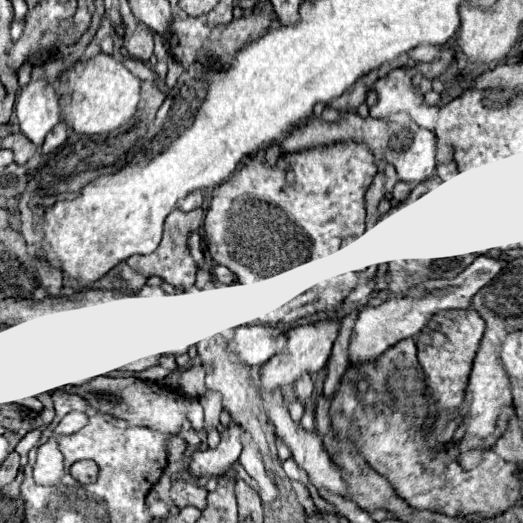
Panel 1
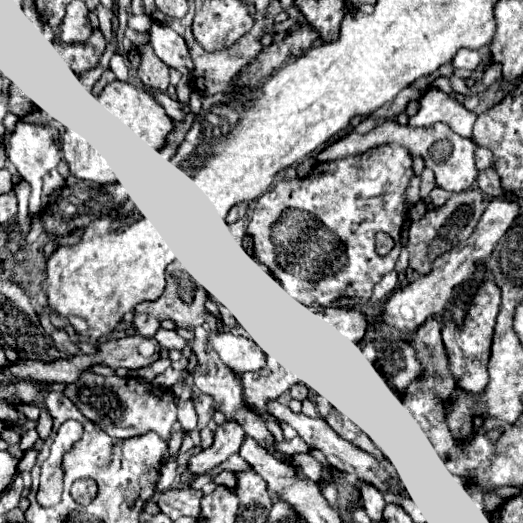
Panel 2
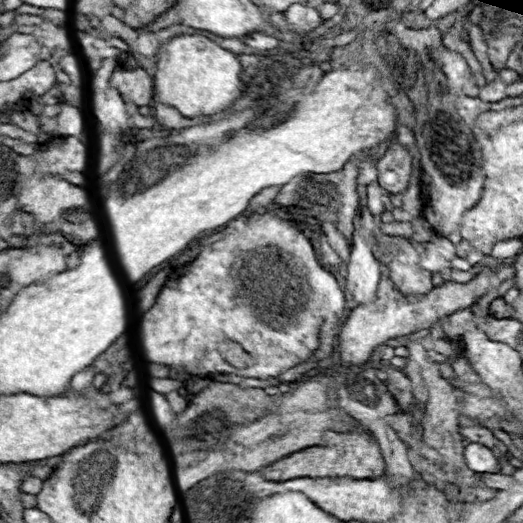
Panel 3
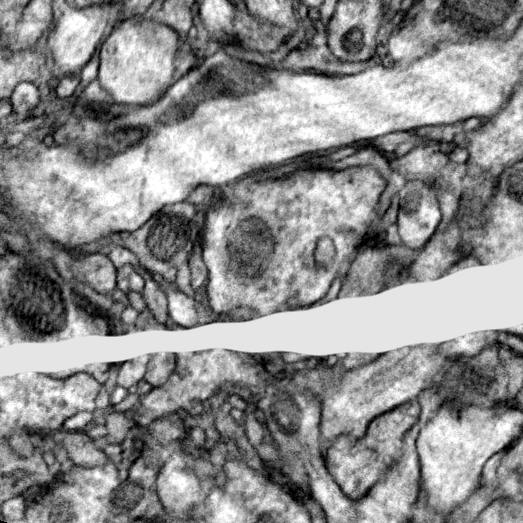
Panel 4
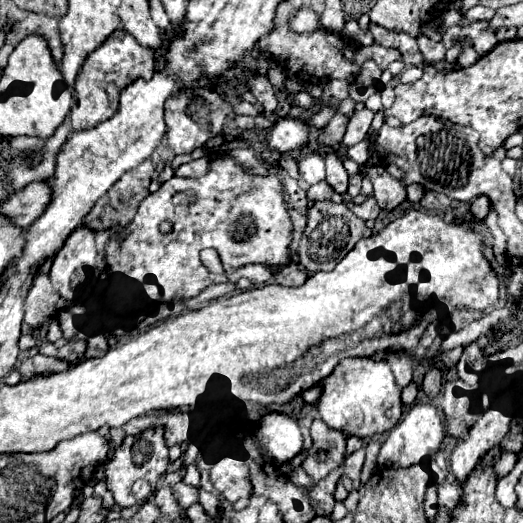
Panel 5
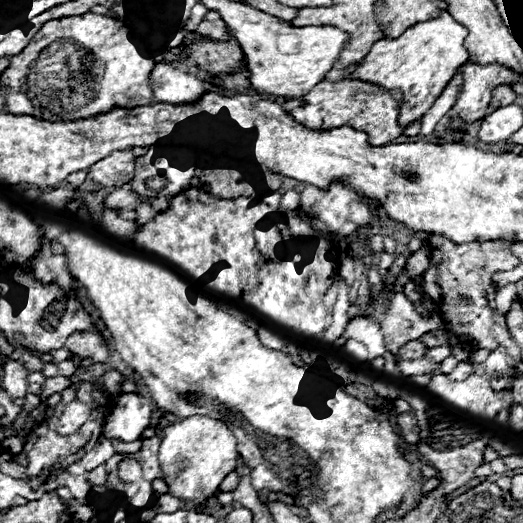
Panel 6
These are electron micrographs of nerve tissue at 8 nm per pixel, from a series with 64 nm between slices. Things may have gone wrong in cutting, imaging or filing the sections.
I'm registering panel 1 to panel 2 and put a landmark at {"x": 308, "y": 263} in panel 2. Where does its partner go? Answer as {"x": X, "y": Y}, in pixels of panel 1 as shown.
{"x": 268, "y": 257}

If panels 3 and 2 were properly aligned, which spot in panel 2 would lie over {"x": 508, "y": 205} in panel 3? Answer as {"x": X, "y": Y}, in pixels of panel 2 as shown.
{"x": 130, "y": 468}

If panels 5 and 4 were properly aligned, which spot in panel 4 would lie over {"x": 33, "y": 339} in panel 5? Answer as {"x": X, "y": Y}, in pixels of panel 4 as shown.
{"x": 452, "y": 157}

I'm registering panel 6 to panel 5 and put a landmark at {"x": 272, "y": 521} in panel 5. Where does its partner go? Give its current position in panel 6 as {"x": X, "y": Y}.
{"x": 55, "y": 469}

